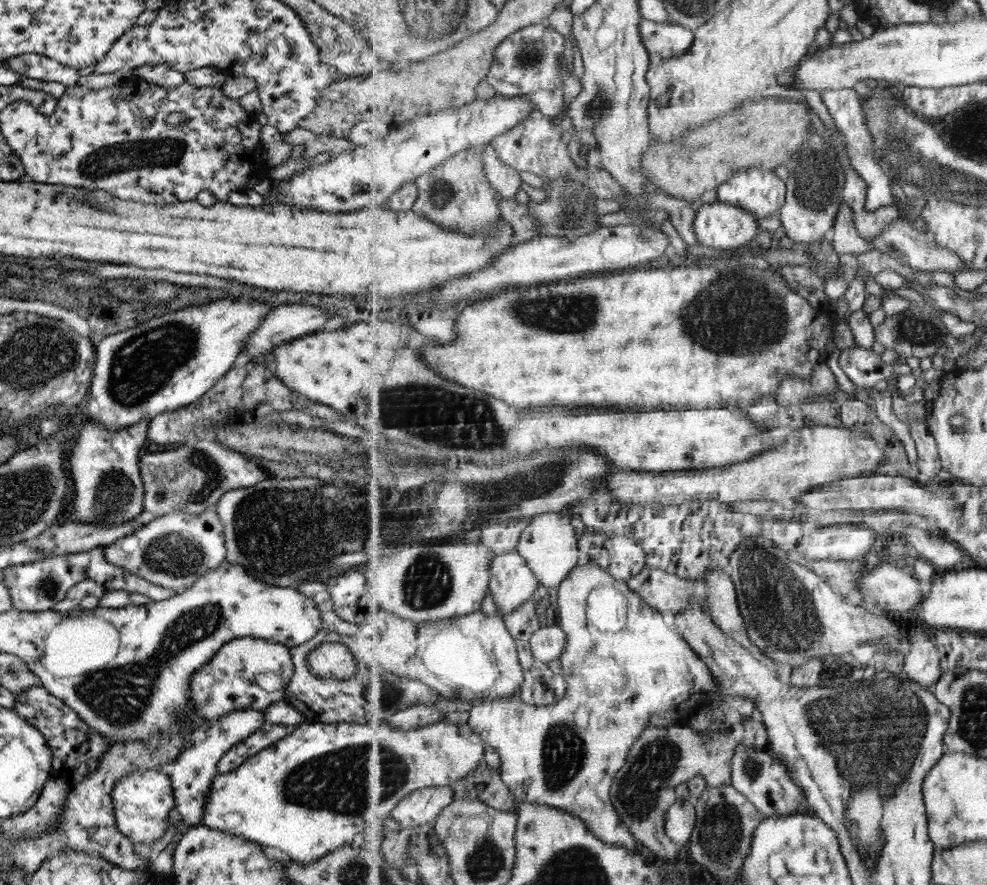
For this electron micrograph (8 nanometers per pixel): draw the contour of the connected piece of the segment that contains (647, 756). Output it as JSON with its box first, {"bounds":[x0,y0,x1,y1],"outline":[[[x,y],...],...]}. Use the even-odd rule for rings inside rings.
{"bounds":[611,722,740,864],"outline":[[[688,722],[665,728],[648,728],[631,747],[624,767],[616,774],[611,796],[621,820],[629,826],[640,845],[659,862],[677,864],[680,846],[667,836],[665,818],[669,808],[676,804],[676,789],[696,776],[704,776],[709,787],[719,788],[733,784],[731,761],[739,744],[740,729],[709,735],[696,732]]]}

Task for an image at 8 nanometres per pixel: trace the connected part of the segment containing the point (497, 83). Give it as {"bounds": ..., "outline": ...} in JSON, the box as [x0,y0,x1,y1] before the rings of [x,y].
{"bounds":[487,24,565,97],"outline":[[[532,24],[508,36],[497,47],[487,81],[495,88],[497,95],[505,97],[523,96],[537,90],[563,88],[561,68],[565,54],[565,38],[551,25]]]}

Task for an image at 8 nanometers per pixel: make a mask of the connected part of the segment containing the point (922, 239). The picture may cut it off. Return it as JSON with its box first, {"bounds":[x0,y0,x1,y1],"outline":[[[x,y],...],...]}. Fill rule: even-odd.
{"bounds":[871,218,970,273],"outline":[[[900,218],[897,222],[890,224],[890,227],[881,236],[871,240],[871,243],[874,246],[873,250],[887,252],[893,258],[904,261],[908,267],[911,267],[915,271],[938,270],[951,273],[967,272],[970,269],[969,264],[959,256],[958,252],[951,252],[949,249],[942,247],[933,239],[930,232],[922,232],[911,228],[907,218]]]}

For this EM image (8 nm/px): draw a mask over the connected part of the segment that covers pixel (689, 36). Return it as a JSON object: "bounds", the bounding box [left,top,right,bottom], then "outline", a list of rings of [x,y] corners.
{"bounds":[640,18,696,59],"outline":[[[643,18],[640,33],[651,56],[660,59],[687,54],[696,37],[694,31],[671,19],[667,22],[655,22]]]}

